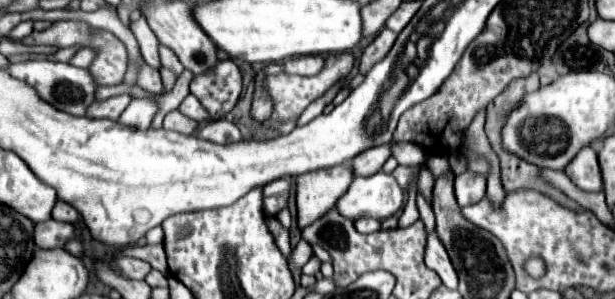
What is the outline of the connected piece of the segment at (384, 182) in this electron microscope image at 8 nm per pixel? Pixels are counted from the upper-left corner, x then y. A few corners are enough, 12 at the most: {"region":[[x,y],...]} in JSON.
{"region":[[379,171],[355,177],[337,209],[353,221],[385,219],[398,227],[391,215],[405,193],[395,177]]}

